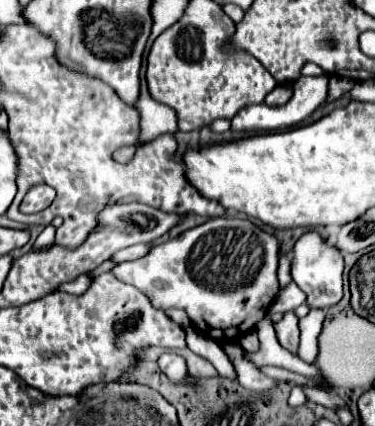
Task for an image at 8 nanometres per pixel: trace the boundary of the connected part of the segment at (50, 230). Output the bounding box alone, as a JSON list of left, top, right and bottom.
[31,227,56,249]

